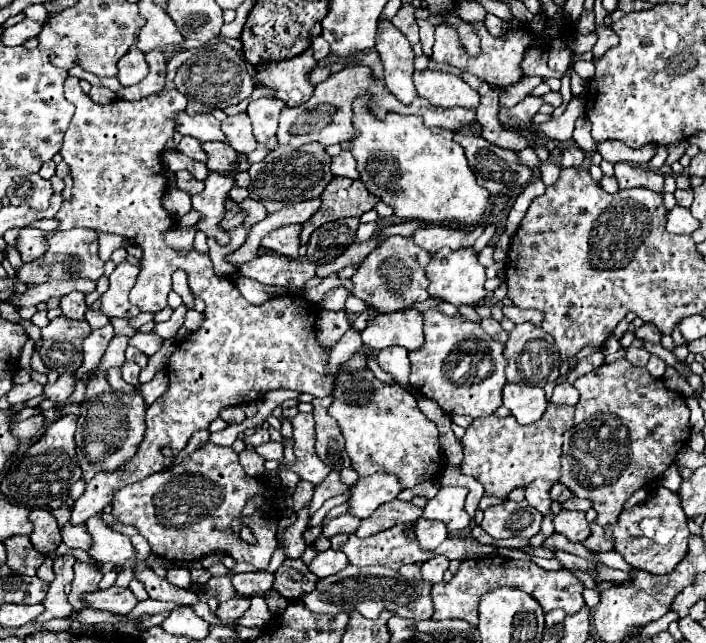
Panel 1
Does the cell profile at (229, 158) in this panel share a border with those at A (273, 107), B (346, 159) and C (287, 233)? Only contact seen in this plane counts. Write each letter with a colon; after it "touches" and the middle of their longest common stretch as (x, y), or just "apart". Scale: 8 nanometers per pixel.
A: apart
B: apart
C: apart

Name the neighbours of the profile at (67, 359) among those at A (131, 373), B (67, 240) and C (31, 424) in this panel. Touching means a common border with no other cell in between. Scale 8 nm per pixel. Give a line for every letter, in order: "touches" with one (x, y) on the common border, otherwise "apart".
A: apart
B: apart
C: apart

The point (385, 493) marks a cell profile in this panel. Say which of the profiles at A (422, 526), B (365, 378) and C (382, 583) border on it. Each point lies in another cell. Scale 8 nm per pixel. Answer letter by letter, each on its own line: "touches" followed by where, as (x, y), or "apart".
A: apart
B: touches (385, 472)
C: apart

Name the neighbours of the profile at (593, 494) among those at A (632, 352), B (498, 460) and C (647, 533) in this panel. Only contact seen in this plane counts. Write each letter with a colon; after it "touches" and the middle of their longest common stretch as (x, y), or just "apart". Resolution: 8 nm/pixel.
A: touches (632, 364)
B: touches (562, 442)
C: touches (614, 522)

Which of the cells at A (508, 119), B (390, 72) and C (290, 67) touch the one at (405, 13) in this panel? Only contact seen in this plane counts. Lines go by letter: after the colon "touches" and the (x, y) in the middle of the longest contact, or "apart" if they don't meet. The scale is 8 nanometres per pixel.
A: apart
B: touches (401, 32)
C: apart

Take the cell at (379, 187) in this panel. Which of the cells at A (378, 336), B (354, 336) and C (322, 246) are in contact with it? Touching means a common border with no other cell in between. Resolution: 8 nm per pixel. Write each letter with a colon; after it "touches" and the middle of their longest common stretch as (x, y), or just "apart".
A: apart
B: apart
C: apart

